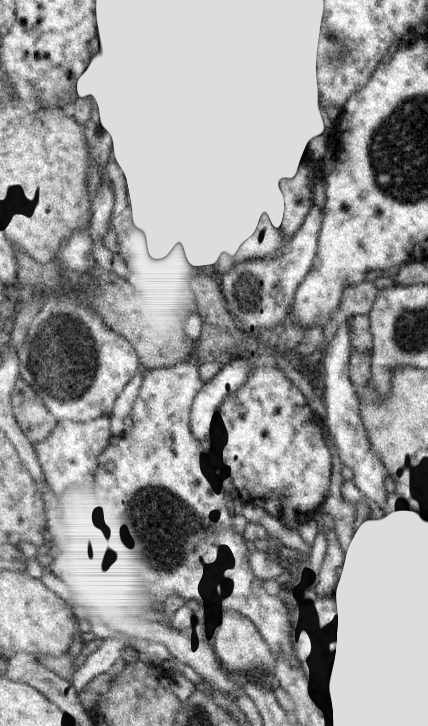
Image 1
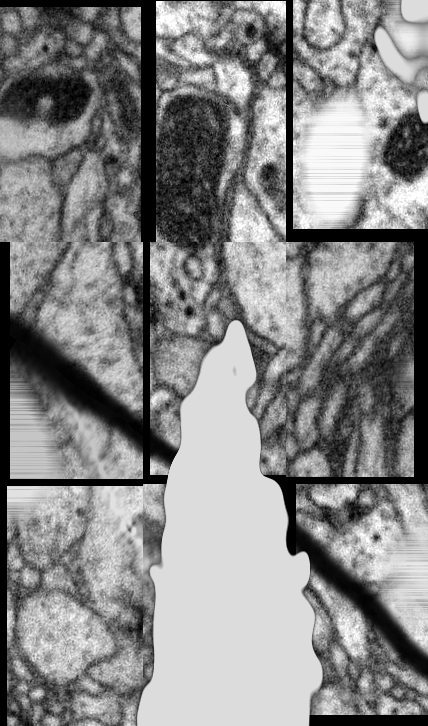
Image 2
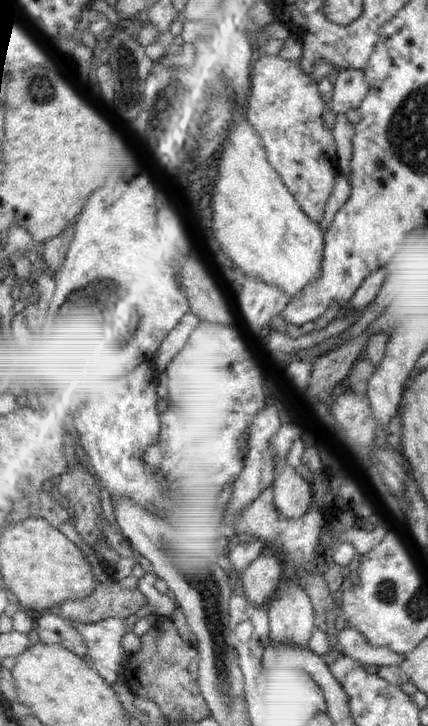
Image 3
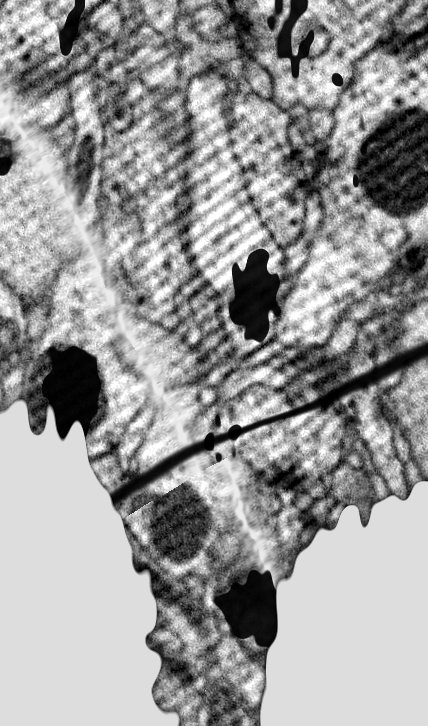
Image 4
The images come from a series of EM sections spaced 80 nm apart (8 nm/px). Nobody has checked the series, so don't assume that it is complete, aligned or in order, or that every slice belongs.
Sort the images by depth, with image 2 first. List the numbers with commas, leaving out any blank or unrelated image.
2, 3, 4, 1

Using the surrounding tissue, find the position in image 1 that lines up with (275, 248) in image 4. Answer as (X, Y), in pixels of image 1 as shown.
(284, 237)

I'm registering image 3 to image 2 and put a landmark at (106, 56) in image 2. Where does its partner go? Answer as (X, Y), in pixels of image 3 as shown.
(111, 21)

